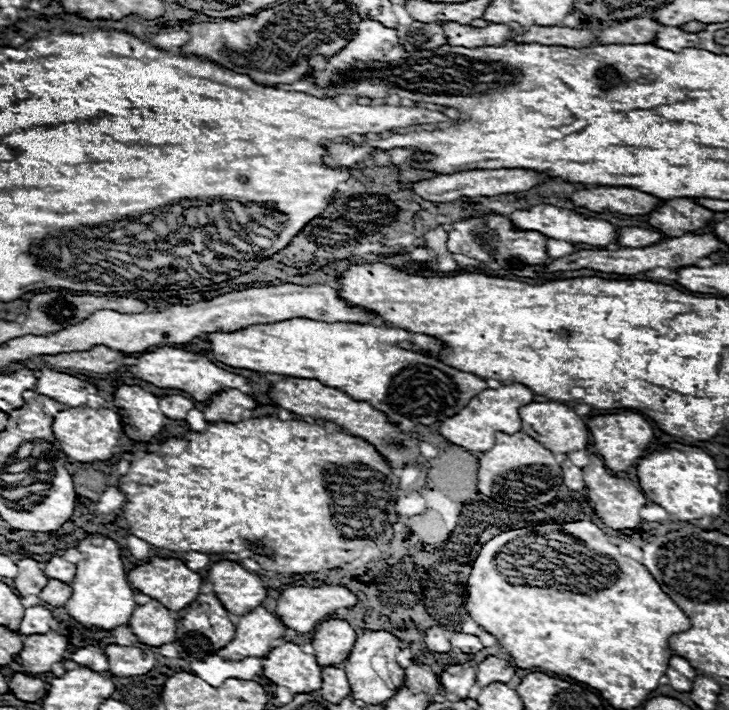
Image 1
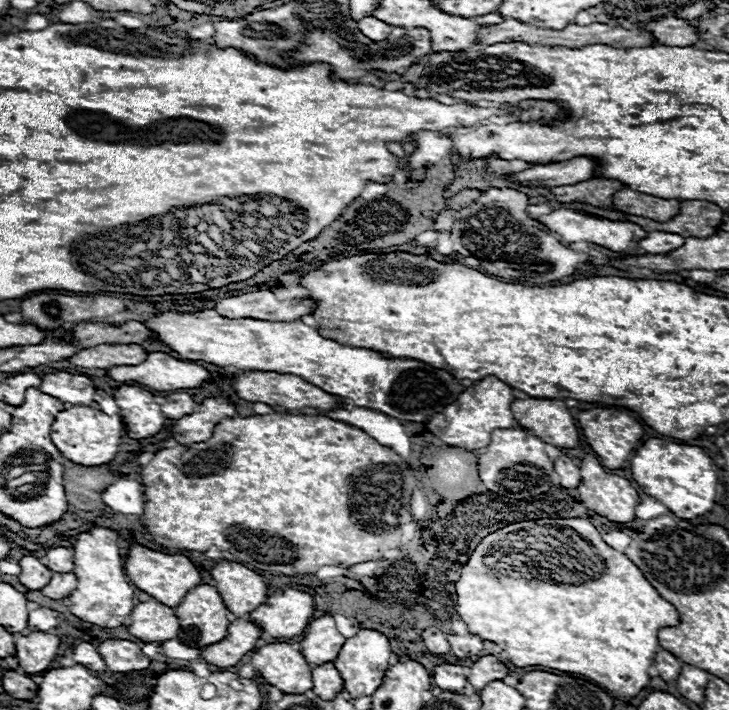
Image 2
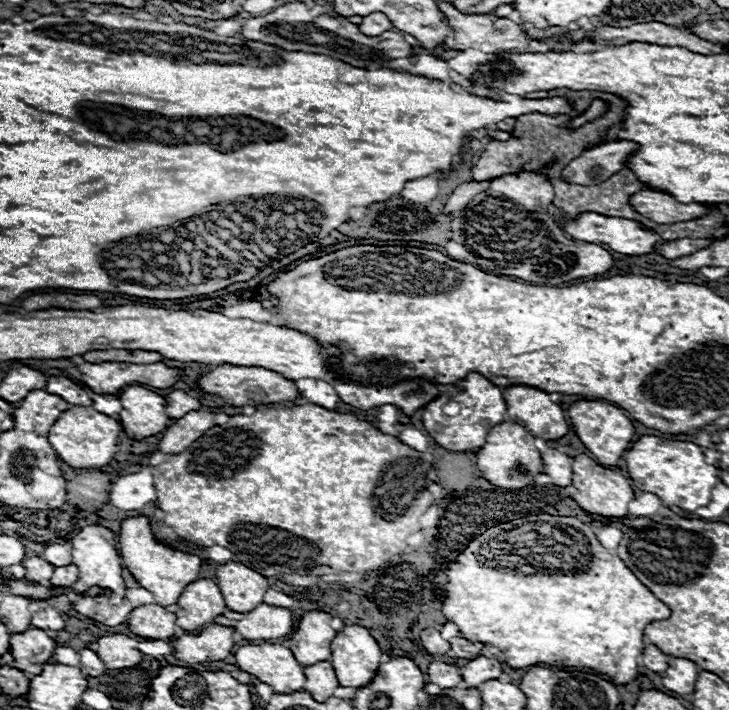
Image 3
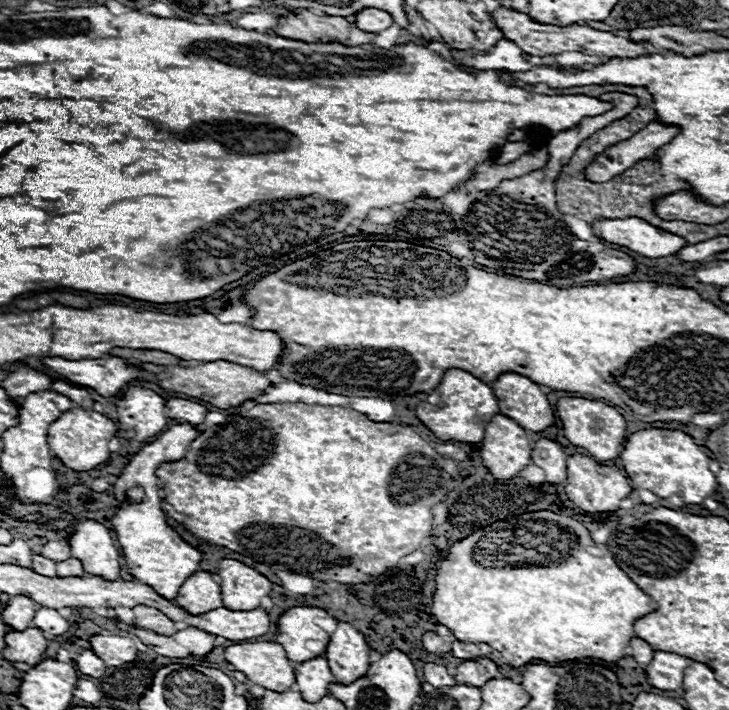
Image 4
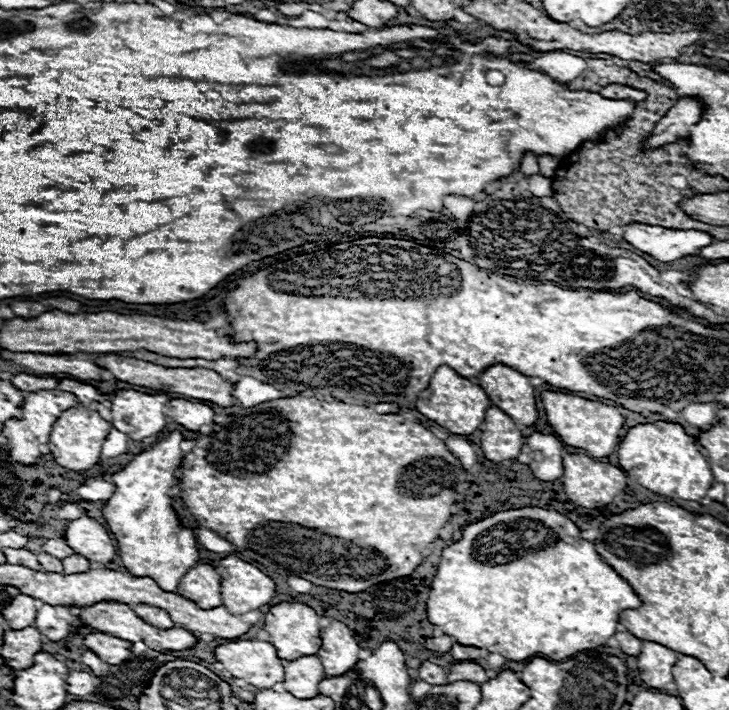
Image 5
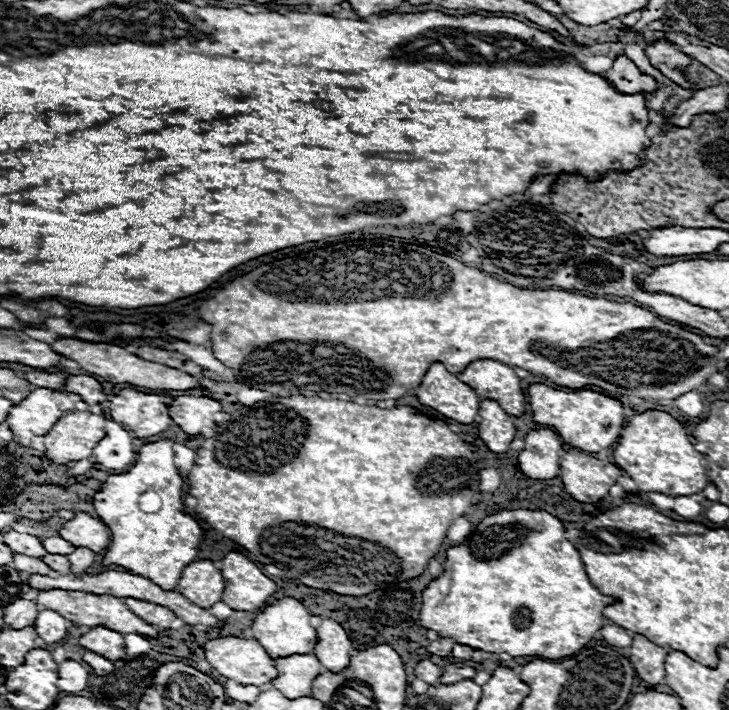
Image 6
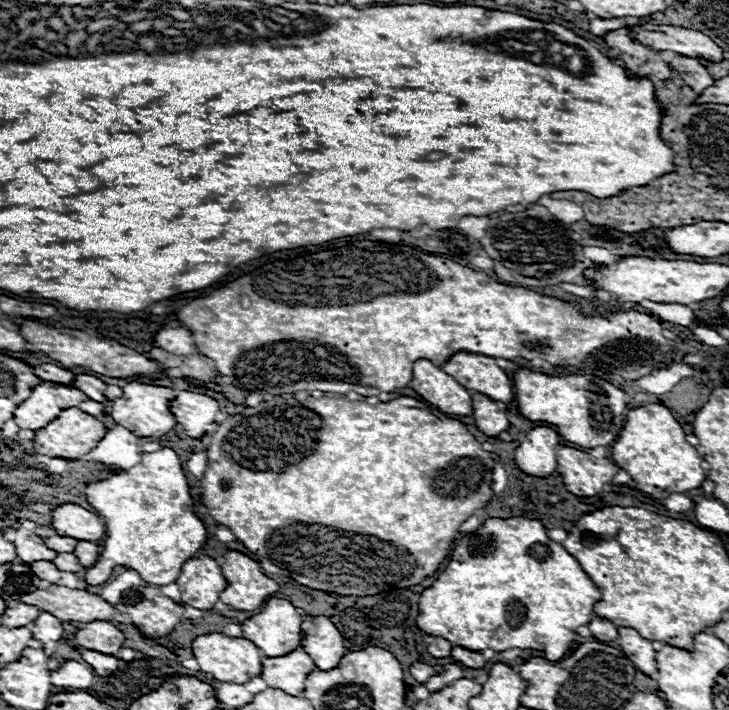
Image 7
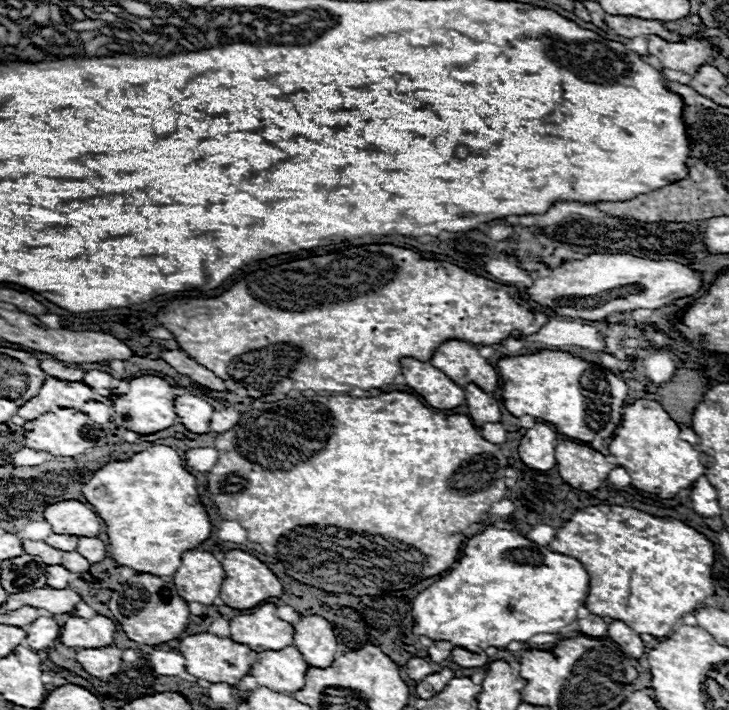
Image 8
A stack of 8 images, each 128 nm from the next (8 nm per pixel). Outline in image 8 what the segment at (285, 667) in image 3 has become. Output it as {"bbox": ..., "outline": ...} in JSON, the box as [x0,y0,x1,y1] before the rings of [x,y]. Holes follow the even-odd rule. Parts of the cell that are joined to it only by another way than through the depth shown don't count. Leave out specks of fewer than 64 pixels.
{"bbox":[180,634,252,686],"outline":[[[192,634],[180,640],[180,652],[186,658],[186,672],[196,676],[198,680],[210,682],[224,682],[234,686],[242,676],[250,674],[252,670],[252,650],[246,644],[238,644],[230,638],[220,638],[214,634]]]}

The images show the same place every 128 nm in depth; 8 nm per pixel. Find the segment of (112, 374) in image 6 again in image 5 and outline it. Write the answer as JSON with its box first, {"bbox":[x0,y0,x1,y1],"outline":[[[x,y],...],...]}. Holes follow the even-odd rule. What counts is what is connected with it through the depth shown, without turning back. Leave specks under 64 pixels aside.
{"bbox":[96,354,234,408],"outline":[[[106,354],[106,356],[98,356],[96,364],[100,364],[102,368],[110,370],[118,380],[136,384],[136,386],[146,386],[146,388],[156,388],[156,390],[166,390],[166,392],[178,392],[182,396],[188,398],[198,398],[198,400],[210,400],[222,408],[228,408],[234,404],[234,382],[224,380],[218,372],[208,370],[208,368],[166,368],[160,364],[152,364],[152,362],[144,362],[138,358],[124,358],[118,354]]]}

